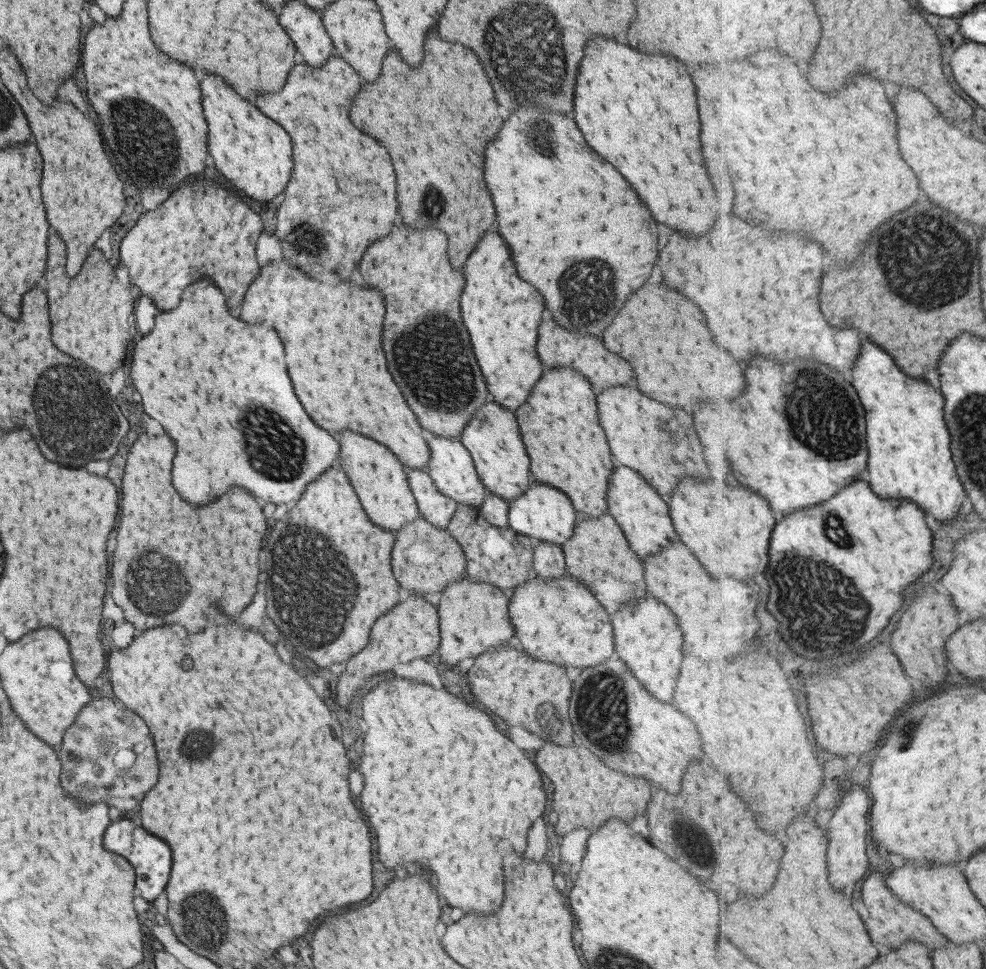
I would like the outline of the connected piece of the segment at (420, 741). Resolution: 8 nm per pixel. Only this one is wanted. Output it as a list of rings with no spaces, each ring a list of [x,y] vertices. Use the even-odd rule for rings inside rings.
[[[399,676],[393,677],[392,680],[380,682],[374,690],[370,690],[362,698],[362,716],[364,716],[364,722],[368,724],[368,734],[366,734],[364,744],[362,744],[364,746],[364,756],[360,758],[360,774],[364,776],[364,790],[362,790],[360,802],[362,802],[364,816],[368,818],[370,826],[374,828],[380,862],[388,870],[394,870],[398,866],[406,868],[410,862],[420,864],[422,868],[428,868],[434,874],[436,884],[442,888],[442,894],[446,896],[450,906],[476,908],[476,900],[478,900],[478,910],[462,910],[464,914],[468,914],[468,912],[482,912],[482,914],[498,912],[500,906],[502,906],[502,898],[504,898],[502,848],[498,850],[498,842],[502,842],[502,840],[510,842],[514,854],[524,856],[528,830],[544,812],[546,792],[542,790],[542,778],[540,778],[540,772],[536,770],[536,766],[526,758],[526,754],[516,744],[512,744],[504,734],[498,732],[496,724],[492,722],[492,718],[488,714],[484,714],[484,712],[480,712],[472,706],[466,706],[458,696],[434,690],[432,686],[412,684],[410,680],[402,680]]]

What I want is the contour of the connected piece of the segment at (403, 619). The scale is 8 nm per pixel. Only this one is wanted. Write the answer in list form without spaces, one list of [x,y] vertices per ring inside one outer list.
[[[410,596],[402,604],[397,604],[386,616],[378,618],[372,632],[370,632],[372,642],[358,656],[354,656],[348,662],[346,674],[348,676],[352,674],[352,676],[348,678],[350,686],[338,686],[340,706],[346,708],[352,702],[352,698],[356,696],[356,692],[362,688],[362,684],[366,680],[370,680],[374,674],[392,671],[397,664],[412,662],[418,656],[426,659],[426,656],[434,654],[438,650],[438,644],[440,644],[440,634],[438,634],[439,616],[436,616],[436,614],[437,608],[430,604],[430,600],[426,602],[424,598]]]

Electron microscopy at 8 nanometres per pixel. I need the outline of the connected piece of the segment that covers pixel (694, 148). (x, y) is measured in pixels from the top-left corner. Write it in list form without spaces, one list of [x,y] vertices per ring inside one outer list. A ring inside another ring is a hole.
[[[606,38],[590,40],[576,80],[574,120],[582,130],[586,142],[602,158],[614,164],[618,172],[622,172],[622,176],[630,182],[640,200],[650,206],[648,210],[652,212],[654,220],[666,222],[670,230],[682,230],[692,236],[702,236],[710,230],[716,218],[728,218],[732,214],[736,192],[730,172],[710,170],[706,160],[702,158],[694,84],[686,72],[686,66],[676,58],[646,56]]]

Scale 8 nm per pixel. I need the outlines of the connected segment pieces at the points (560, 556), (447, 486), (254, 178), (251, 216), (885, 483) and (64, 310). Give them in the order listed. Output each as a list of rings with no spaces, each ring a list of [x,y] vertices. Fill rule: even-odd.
[[[538,541],[533,554],[533,574],[544,580],[560,578],[567,574],[564,558],[563,548],[558,544]]]
[[[424,432],[424,438],[429,444],[431,457],[427,464],[428,473],[437,489],[446,496],[453,498],[459,505],[479,508],[483,505],[486,497],[485,486],[479,479],[471,454],[466,447],[454,436],[437,436],[430,432]]]
[[[206,76],[200,84],[202,84],[204,116],[208,122],[208,148],[210,148],[210,156],[216,162],[218,172],[222,172],[226,176],[230,186],[234,186],[236,190],[242,190],[246,196],[250,196],[258,202],[270,202],[286,188],[290,174],[292,174],[294,162],[292,162],[290,136],[282,130],[282,126],[274,124],[274,120],[268,120],[256,106],[248,104],[230,86],[226,86],[224,80],[220,80],[216,76]]]
[[[190,182],[188,186],[178,188],[162,204],[162,208],[158,208],[158,212],[148,212],[136,222],[136,226],[122,240],[120,258],[122,258],[122,264],[128,268],[130,282],[136,288],[140,288],[142,296],[152,298],[152,302],[160,310],[176,308],[186,286],[194,284],[200,278],[210,278],[226,294],[224,298],[228,308],[234,310],[244,300],[244,292],[248,290],[252,280],[260,274],[260,266],[254,254],[254,244],[262,228],[264,226],[260,216],[254,210],[250,210],[238,196],[230,194],[228,190],[224,190],[214,182],[208,186],[200,182]]]
[[[870,340],[854,370],[856,388],[868,410],[870,456],[868,477],[884,500],[898,498],[922,504],[940,522],[958,519],[966,500],[958,466],[952,454],[952,432],[946,424],[946,398],[932,384],[906,376],[896,360]]]
[[[58,234],[48,240],[48,268],[46,268],[46,294],[52,320],[52,340],[58,350],[94,368],[98,374],[112,374],[124,366],[130,344],[130,316],[134,304],[130,292],[118,284],[112,266],[104,260],[100,250],[90,252],[82,272],[68,280],[66,276],[66,250]]]

